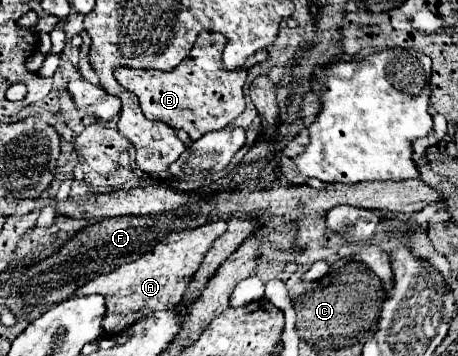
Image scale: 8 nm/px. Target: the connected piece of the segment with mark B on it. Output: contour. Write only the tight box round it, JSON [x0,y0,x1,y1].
[115,30,247,142]

